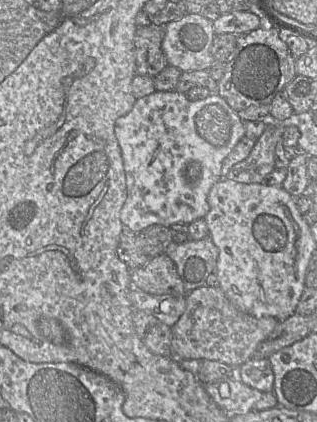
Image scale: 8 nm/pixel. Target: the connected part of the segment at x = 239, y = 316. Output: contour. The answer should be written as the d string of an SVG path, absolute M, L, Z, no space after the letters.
M202 286L186 295L186 308L171 327L171 347L176 359L208 359L237 368L252 358L257 347L274 331L279 321L255 318L235 307L218 287Z

